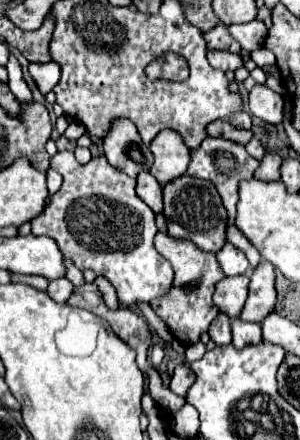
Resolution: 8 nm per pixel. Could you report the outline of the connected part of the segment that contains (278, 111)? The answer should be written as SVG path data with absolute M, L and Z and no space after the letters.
M254 86L248 96L248 110L256 118L268 124L282 122L282 96L270 90L268 86Z

